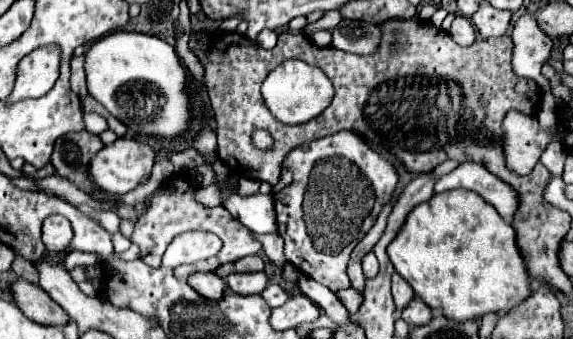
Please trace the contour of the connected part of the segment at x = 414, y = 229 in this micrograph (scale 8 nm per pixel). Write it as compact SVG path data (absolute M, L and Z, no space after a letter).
M443 191L433 195L427 203L417 205L409 213L401 233L387 247L387 253L395 271L413 287L415 295L433 311L439 311L443 317L453 321L481 319L487 313L505 313L531 295L531 277L517 247L515 229L473 191Z

